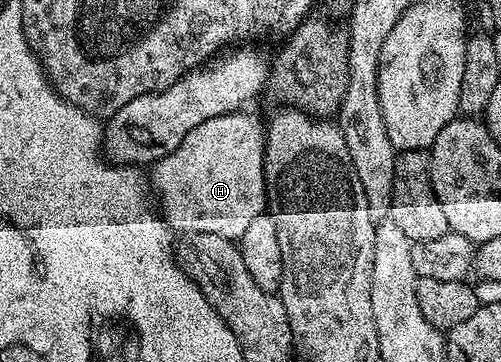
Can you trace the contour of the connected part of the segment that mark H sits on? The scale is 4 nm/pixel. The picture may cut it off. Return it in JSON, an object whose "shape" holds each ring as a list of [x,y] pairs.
{"shape":[[[248,112],[214,116],[206,124],[198,124],[174,152],[151,167],[150,186],[160,197],[159,213],[173,231],[181,235],[204,232],[239,240],[246,227],[265,213],[266,126],[254,115],[244,113]]]}

